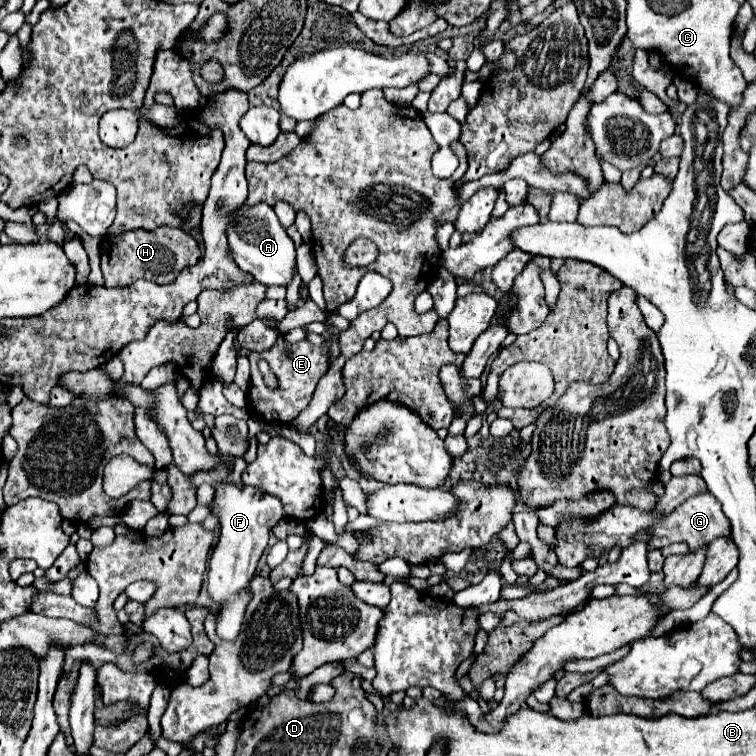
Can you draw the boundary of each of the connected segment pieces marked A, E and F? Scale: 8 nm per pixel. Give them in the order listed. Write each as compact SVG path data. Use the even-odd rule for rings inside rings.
M257 204L253 208L243 206L241 212L235 216L235 222L227 228L231 254L235 256L237 266L243 272L253 274L253 278L265 286L283 286L287 288L295 276L295 246L293 240L287 236L285 228L279 224L275 212L267 204Z
M282 335L269 350L261 353L251 352L249 360L251 360L251 386L247 390L249 408L251 410L255 408L265 418L265 422L275 422L275 420L289 422L311 402L311 396L315 392L315 386L317 386L319 378L329 368L329 348L313 346L309 342L287 344ZM261 359L265 359L271 366L271 370L277 374L277 378L279 378L277 390L269 390L263 384L261 372L257 368L257 362Z
M219 482L211 504L197 504L187 518L189 522L201 522L209 514L213 514L219 522L219 538L209 556L207 590L211 600L217 604L217 636L225 642L233 642L241 632L245 610L253 596L249 584L257 570L257 562L267 548L271 528L285 518L285 510L281 508L277 496L269 496L267 492L261 492L261 488Z

